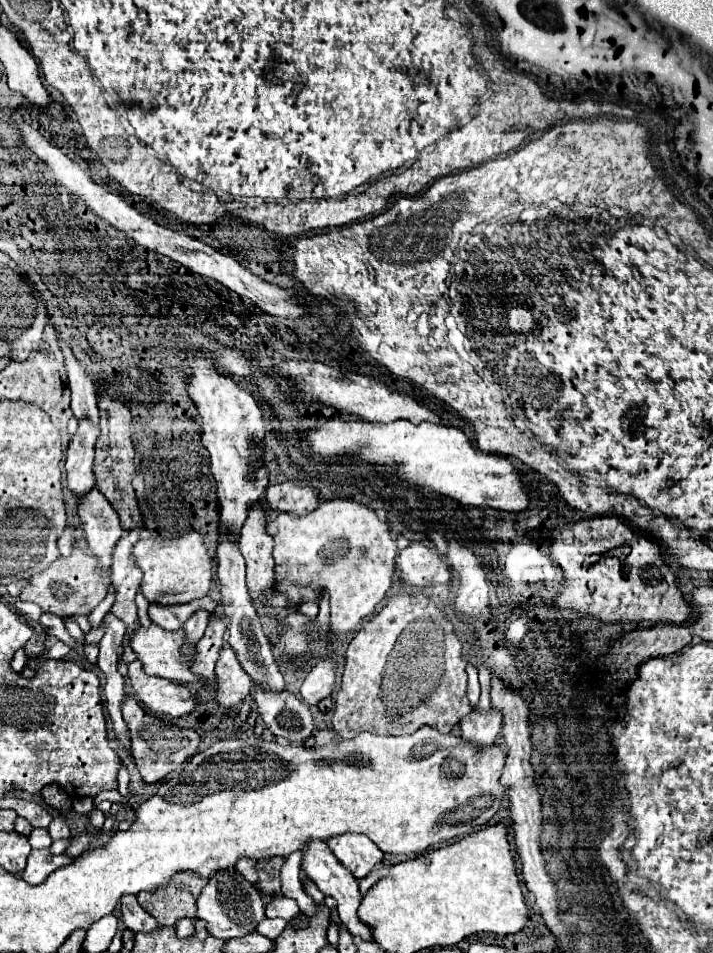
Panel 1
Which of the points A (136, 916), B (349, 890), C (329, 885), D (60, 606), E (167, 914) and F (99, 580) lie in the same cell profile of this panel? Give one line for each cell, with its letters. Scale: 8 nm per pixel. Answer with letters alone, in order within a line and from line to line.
A
B C
D F
E

